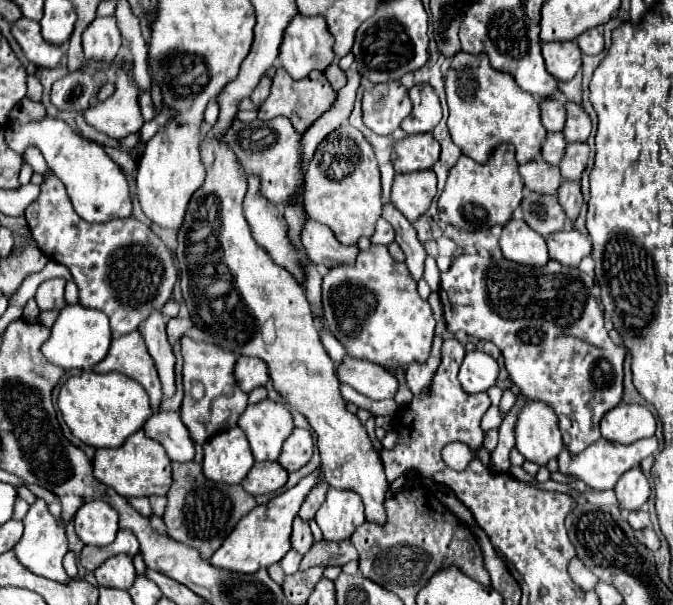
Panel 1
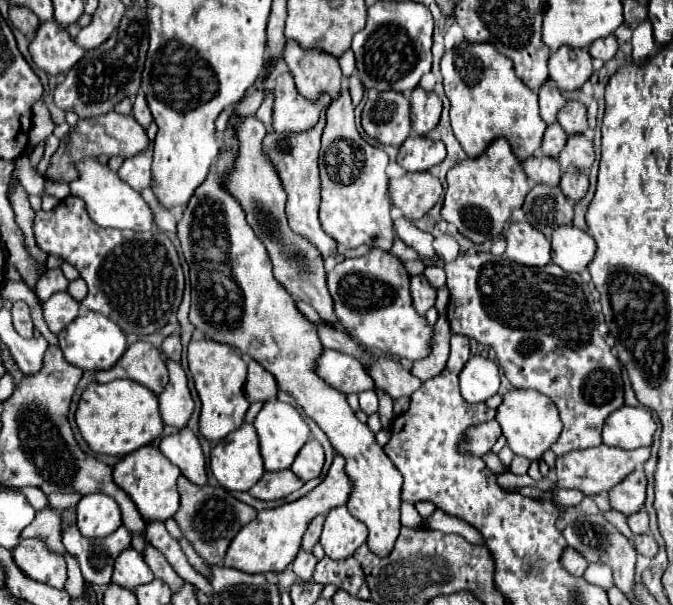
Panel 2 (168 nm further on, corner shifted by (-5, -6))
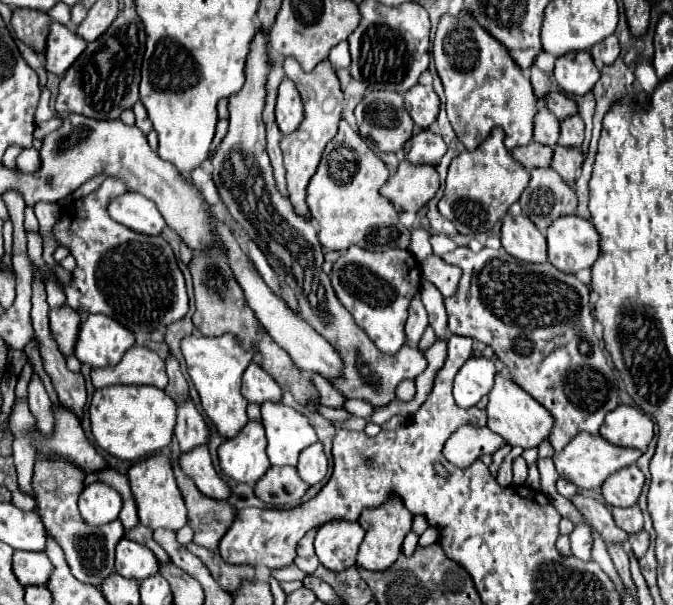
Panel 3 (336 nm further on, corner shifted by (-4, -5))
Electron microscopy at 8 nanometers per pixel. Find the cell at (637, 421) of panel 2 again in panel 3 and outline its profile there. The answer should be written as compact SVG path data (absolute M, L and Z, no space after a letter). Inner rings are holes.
M620 404L606 414L600 436L614 446L628 446L644 452L654 436L654 424L640 408Z

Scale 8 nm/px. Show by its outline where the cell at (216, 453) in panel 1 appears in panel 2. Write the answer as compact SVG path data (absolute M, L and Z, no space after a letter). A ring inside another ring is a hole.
M243 423L241 429L233 431L231 435L227 435L223 441L219 441L213 447L211 471L213 471L215 479L221 483L221 487L225 487L229 491L249 491L257 483L257 479L261 479L265 469L263 469L263 459L259 453L259 437L257 437L257 431L253 425Z

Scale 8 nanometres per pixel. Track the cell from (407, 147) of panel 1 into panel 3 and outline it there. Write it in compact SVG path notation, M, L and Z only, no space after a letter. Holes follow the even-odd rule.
M420 130L406 142L404 154L408 162L436 166L446 154L446 144L440 134L434 134L432 130Z

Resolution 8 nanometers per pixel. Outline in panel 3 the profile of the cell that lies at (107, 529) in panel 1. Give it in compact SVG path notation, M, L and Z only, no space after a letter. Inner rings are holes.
M94 482L82 490L78 508L82 518L90 526L104 526L106 522L112 522L118 518L118 512L122 508L122 498L108 484Z

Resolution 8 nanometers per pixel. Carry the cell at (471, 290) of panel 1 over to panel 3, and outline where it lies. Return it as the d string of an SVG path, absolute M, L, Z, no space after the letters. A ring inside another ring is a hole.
M456 248L442 258L444 262L462 270L458 292L444 300L450 332L458 336L470 336L490 346L508 368L512 380L546 410L550 410L556 420L550 434L550 442L556 452L580 432L596 436L604 416L618 406L618 372L612 372L600 348L600 340L594 336L588 286L584 286L576 276L556 270L550 262L526 264L506 254L504 248L482 248L480 252Z

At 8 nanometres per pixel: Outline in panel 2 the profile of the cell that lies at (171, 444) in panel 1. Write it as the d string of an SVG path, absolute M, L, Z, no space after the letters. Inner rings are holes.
M183 429L175 435L163 437L159 443L161 453L179 467L181 475L187 477L195 485L207 485L205 457L199 445L199 439L191 429Z

